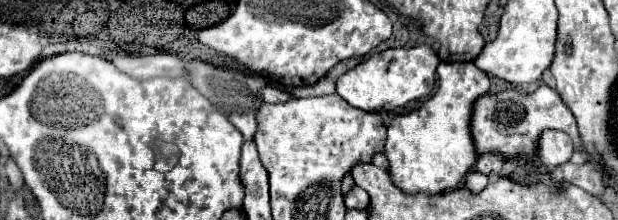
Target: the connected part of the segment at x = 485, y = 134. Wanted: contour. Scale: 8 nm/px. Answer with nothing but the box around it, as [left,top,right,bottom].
[472,84,580,160]

